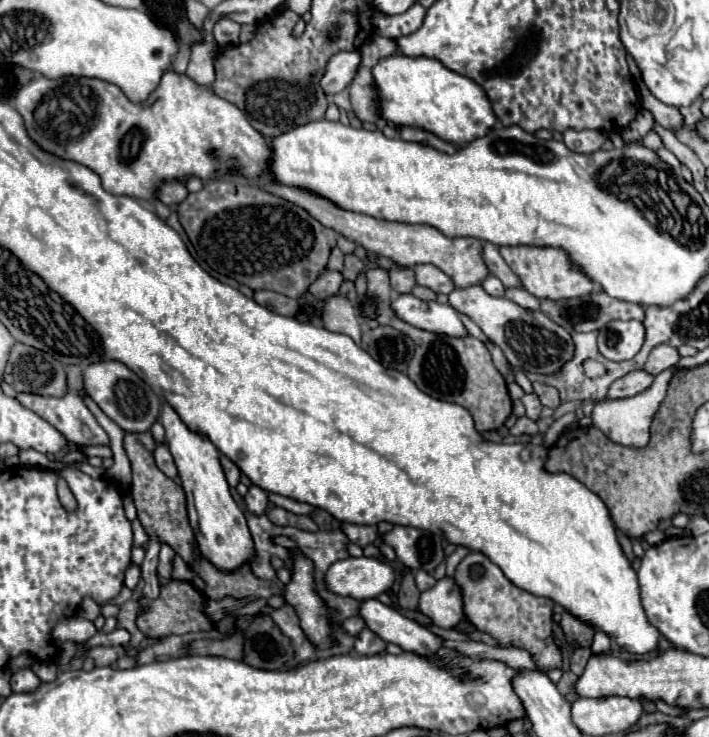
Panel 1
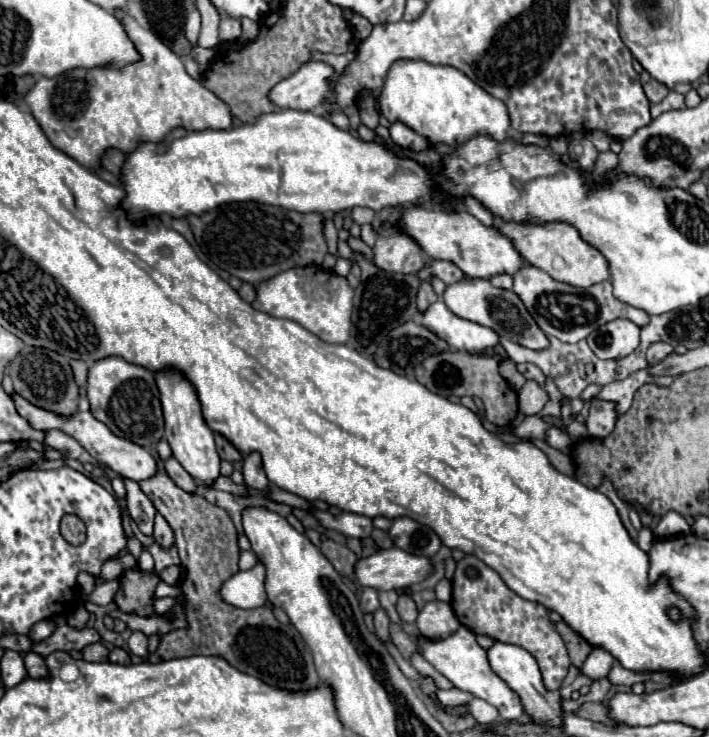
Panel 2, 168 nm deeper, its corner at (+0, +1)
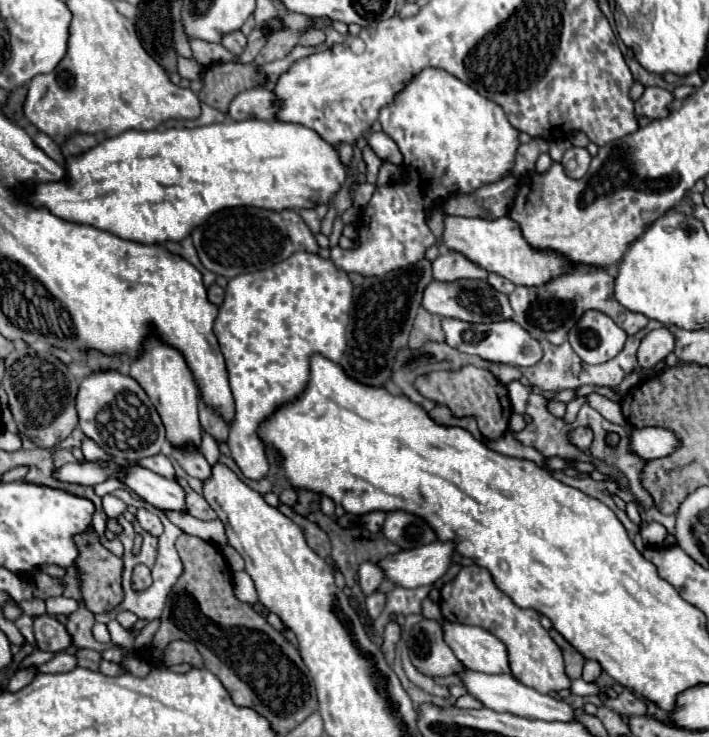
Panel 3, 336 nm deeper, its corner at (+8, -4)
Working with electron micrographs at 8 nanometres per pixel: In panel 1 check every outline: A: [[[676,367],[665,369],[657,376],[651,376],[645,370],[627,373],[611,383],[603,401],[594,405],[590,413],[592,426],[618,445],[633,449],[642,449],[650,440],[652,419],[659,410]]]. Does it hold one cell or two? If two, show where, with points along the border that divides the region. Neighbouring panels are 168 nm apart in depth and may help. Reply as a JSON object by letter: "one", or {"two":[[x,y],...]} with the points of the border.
{"A":{"two":[[655,376],[647,388],[632,396],[606,398],[604,400]]}}

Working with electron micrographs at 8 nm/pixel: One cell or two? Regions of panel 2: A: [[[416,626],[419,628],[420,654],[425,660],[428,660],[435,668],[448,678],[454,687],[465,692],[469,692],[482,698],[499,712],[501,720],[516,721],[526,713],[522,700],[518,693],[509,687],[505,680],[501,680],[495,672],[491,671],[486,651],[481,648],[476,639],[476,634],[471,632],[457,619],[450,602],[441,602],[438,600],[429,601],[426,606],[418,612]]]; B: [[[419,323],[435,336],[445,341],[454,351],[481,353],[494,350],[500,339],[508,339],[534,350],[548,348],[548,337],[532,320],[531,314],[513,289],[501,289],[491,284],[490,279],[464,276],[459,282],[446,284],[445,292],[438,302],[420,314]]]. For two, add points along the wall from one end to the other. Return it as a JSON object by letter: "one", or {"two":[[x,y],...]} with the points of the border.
{"A":{"two":[[461,626],[451,635],[442,639],[419,639]]},"B":{"two":[[441,298],[460,317],[492,328],[500,338]]}}

